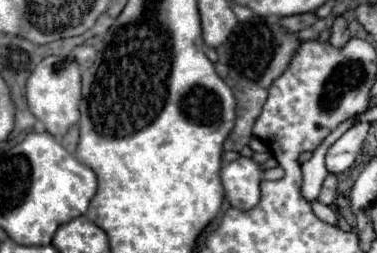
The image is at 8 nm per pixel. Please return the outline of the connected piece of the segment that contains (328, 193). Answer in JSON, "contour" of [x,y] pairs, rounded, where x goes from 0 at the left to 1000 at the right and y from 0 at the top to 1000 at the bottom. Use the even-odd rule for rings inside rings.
{"contour":[[[867,688],[862,719],[857,719],[857,743],[851,743],[851,767],[846,767],[846,798],[851,806],[878,806],[894,775],[894,704],[889,688]]]}

